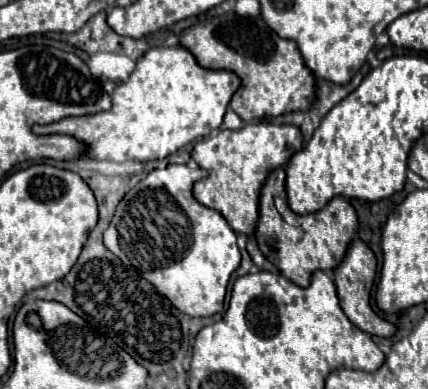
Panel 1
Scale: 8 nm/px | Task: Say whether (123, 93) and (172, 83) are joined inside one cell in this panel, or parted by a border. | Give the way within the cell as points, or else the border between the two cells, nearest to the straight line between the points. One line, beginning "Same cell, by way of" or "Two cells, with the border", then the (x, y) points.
Same cell, by way of (146, 102), (164, 105), (175, 92)

